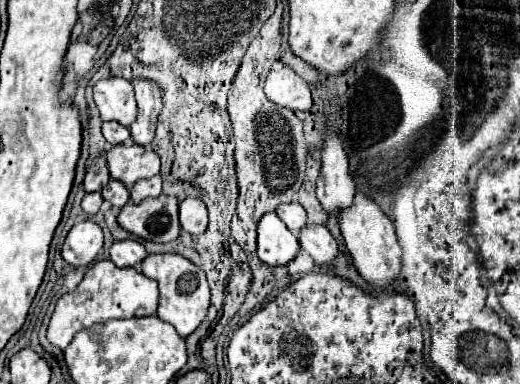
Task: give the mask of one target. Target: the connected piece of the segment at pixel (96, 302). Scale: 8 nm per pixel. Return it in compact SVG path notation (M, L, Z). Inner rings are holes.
M100 260L86 270L82 282L74 292L68 292L58 300L50 318L48 340L64 350L72 342L74 334L78 334L84 328L90 328L106 320L134 318L138 308L148 308L148 314L156 314L156 306L158 284L152 282L152 278L144 276L136 268L118 268L112 260Z

